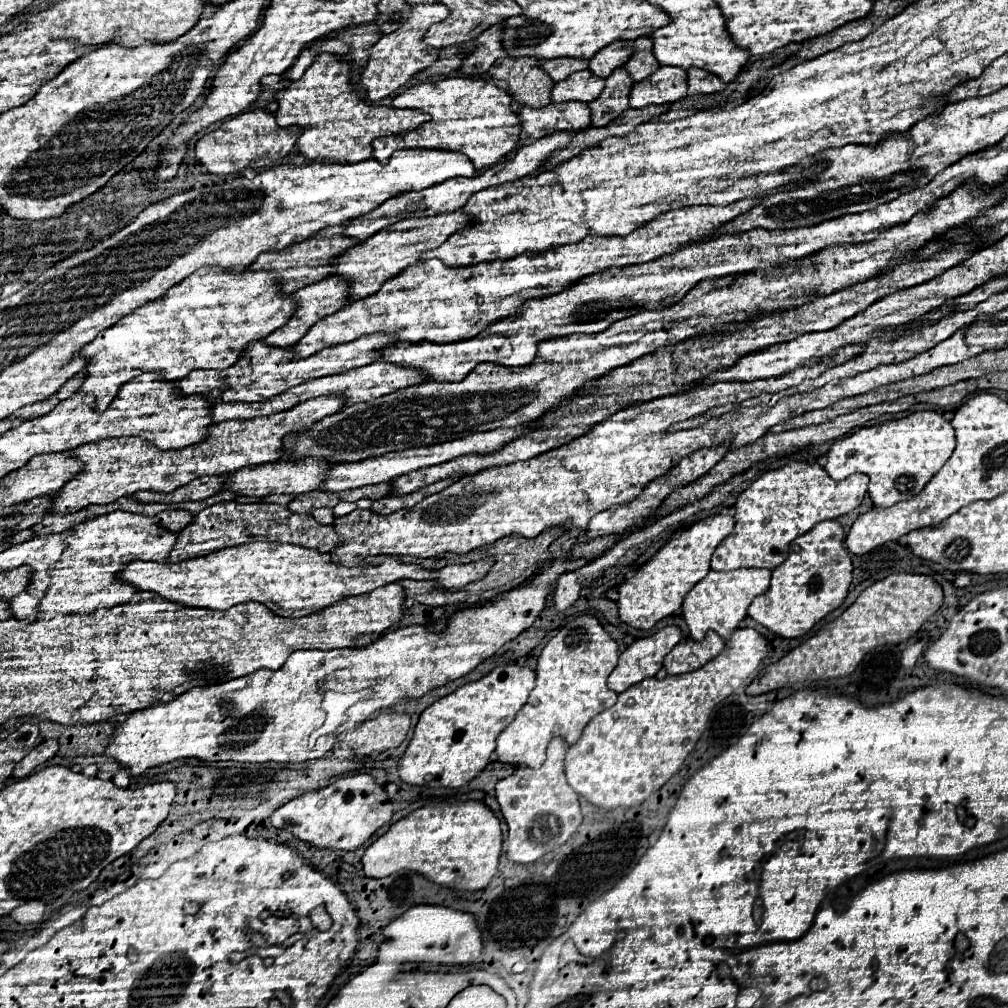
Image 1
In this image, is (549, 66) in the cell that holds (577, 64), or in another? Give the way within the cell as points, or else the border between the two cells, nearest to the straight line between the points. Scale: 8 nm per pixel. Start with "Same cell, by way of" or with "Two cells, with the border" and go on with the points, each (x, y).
Same cell, by way of (563, 62)

